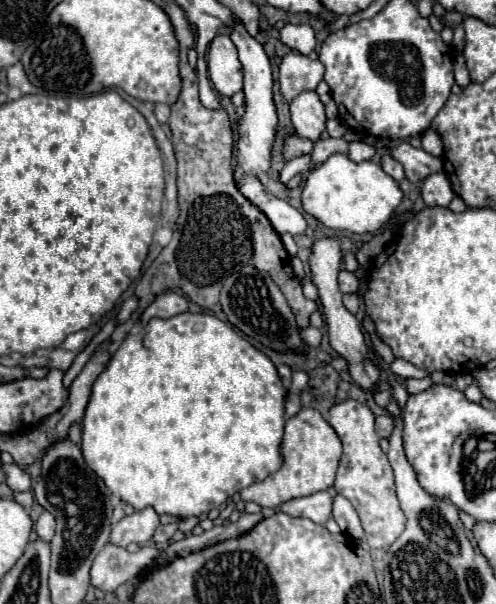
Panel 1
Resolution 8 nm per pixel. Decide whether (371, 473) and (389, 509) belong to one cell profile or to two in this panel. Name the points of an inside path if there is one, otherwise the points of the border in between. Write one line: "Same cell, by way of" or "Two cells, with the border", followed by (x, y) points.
Same cell, by way of (377, 493)

